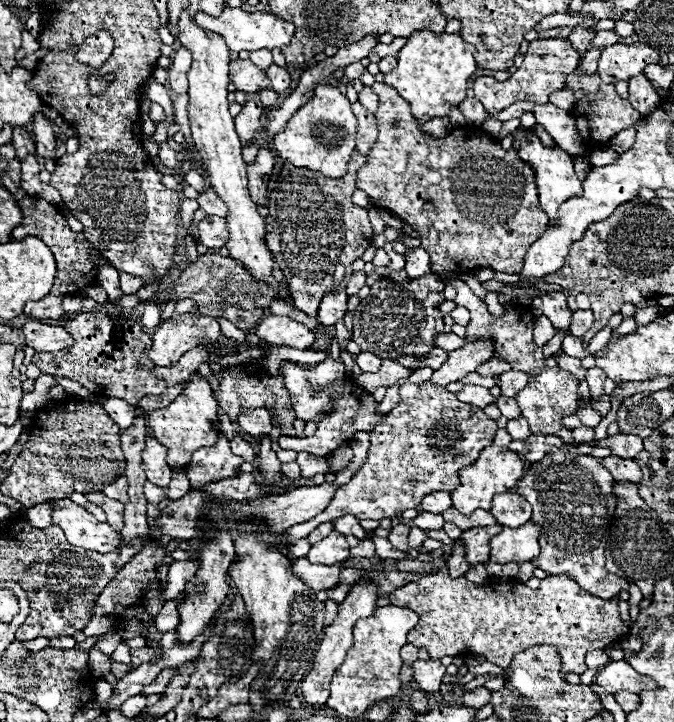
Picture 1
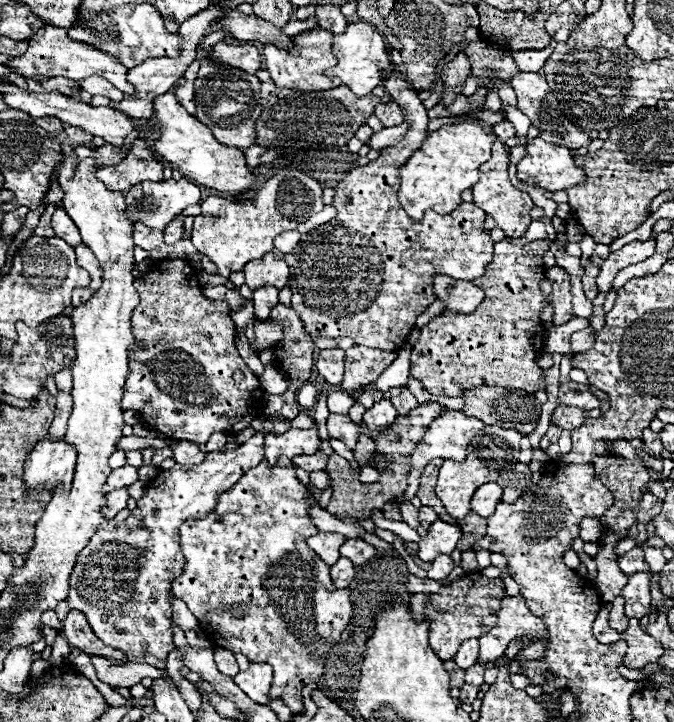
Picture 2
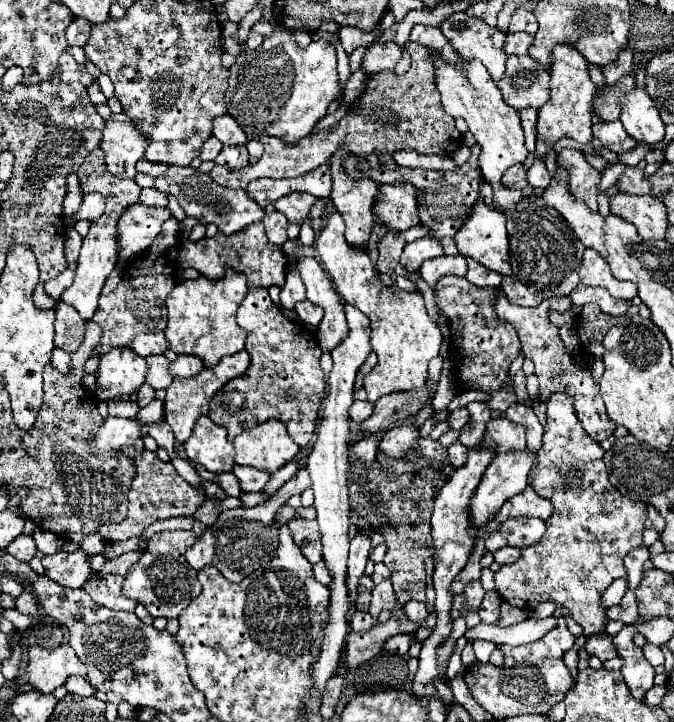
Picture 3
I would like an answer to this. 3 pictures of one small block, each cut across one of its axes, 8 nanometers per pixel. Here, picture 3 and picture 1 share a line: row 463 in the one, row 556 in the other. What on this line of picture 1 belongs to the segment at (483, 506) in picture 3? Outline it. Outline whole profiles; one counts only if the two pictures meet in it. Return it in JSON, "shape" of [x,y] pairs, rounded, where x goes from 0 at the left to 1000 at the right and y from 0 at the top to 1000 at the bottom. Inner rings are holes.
{"shape":[[[789,720],[772,731],[745,731],[727,751],[730,778],[780,778],[801,767],[801,729]]]}

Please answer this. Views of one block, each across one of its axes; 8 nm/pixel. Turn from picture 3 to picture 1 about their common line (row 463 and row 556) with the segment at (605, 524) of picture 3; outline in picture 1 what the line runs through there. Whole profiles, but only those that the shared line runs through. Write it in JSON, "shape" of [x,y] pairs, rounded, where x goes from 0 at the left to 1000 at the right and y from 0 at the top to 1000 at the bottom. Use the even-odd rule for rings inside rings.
{"shape":[[[861,629],[861,637],[801,637],[786,643],[766,684],[777,687],[792,704],[789,720],[804,729],[801,759],[804,765],[789,776],[795,787],[813,795],[837,795],[849,801],[872,823],[905,831],[923,817],[932,817],[932,806],[920,798],[908,798],[896,787],[896,740],[908,723],[914,706],[914,687],[908,684],[911,662],[893,645],[890,634]]]}

